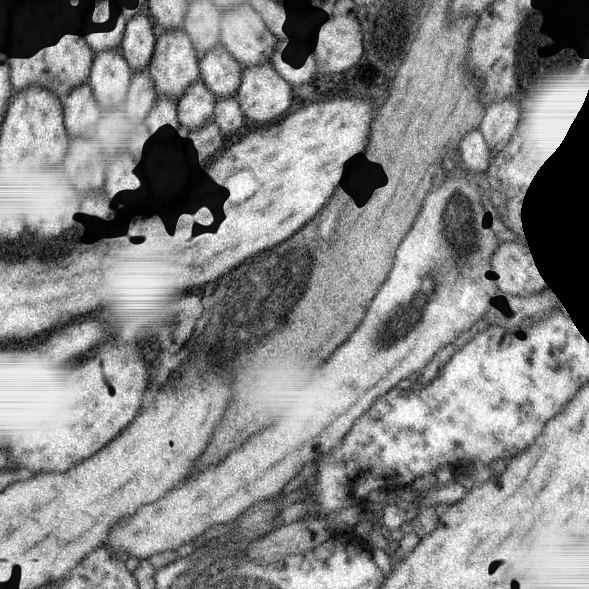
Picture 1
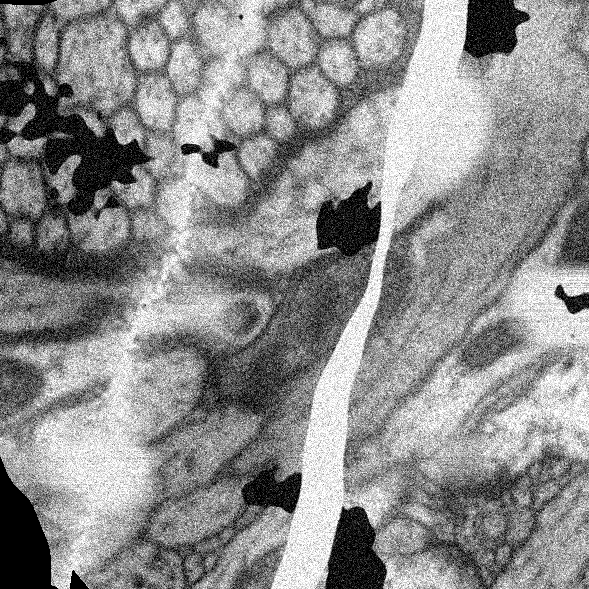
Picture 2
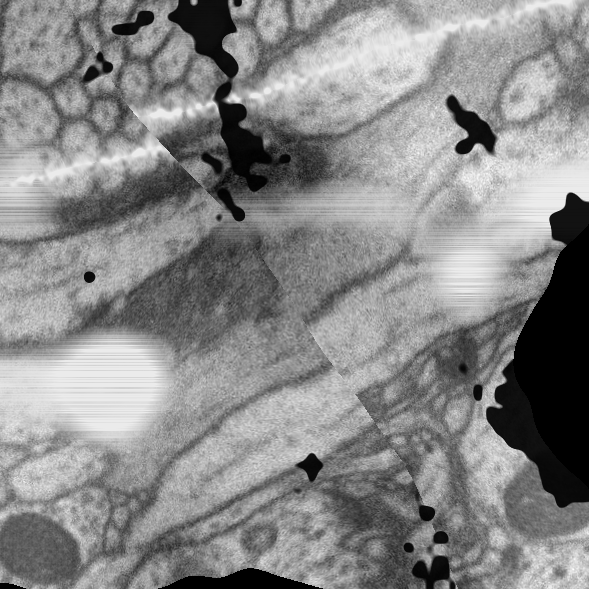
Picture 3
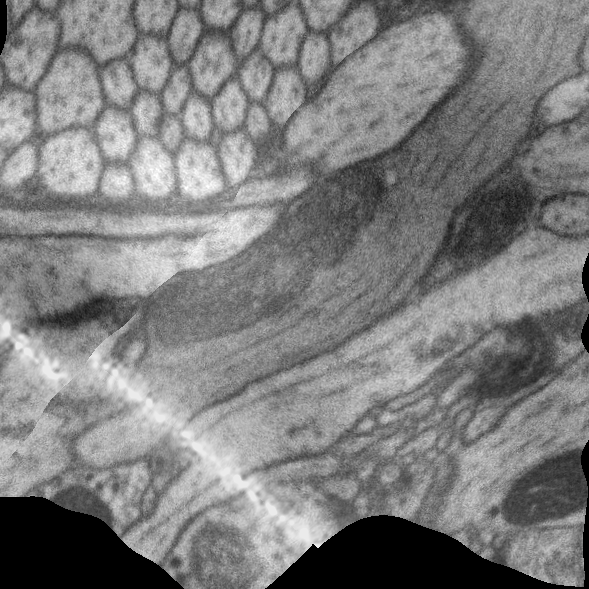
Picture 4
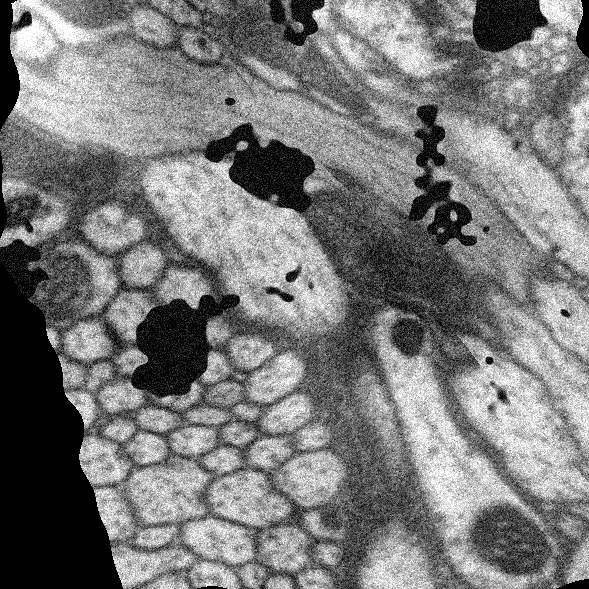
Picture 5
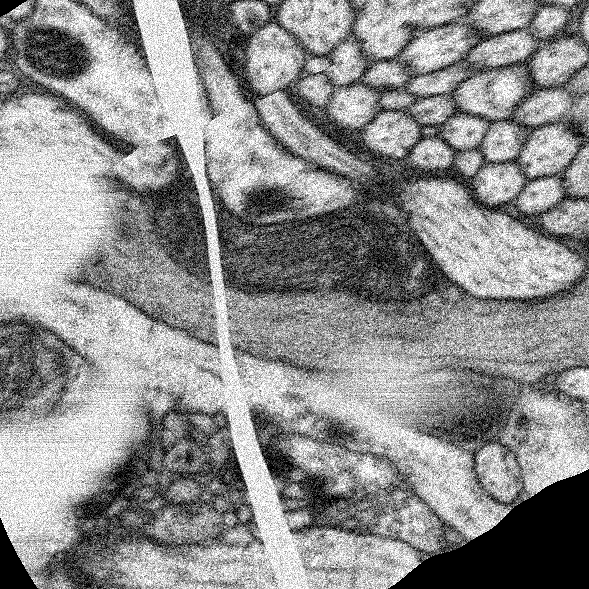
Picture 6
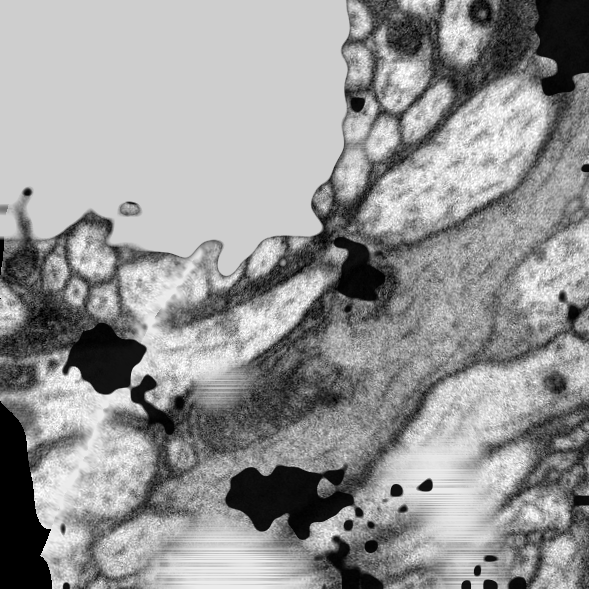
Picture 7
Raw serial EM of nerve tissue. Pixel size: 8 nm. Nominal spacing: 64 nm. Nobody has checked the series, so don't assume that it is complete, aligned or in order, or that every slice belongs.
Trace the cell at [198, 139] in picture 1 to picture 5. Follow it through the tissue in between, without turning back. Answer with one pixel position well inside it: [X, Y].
[247, 353]

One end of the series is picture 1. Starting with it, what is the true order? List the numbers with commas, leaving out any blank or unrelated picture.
1, 2, 5, 6, 4, 3, 7

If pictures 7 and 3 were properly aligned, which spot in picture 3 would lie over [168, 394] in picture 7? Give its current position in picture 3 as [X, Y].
[85, 318]

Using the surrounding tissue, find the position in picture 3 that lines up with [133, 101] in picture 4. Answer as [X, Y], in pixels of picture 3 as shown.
[88, 104]

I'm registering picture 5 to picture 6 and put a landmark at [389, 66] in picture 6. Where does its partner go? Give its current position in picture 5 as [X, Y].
[236, 439]

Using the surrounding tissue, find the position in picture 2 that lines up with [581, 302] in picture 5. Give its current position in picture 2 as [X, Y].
[205, 531]

